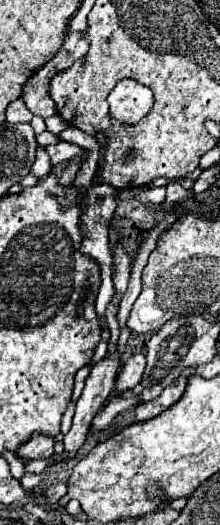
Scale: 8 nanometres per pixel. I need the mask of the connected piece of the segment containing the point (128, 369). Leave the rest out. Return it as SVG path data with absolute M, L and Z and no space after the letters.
M143 354L131 356L131 358L125 362L125 366L121 368L121 374L117 376L115 392L123 392L123 390L129 390L129 388L135 388L135 386L141 382L143 368L145 368L145 356L143 356Z

